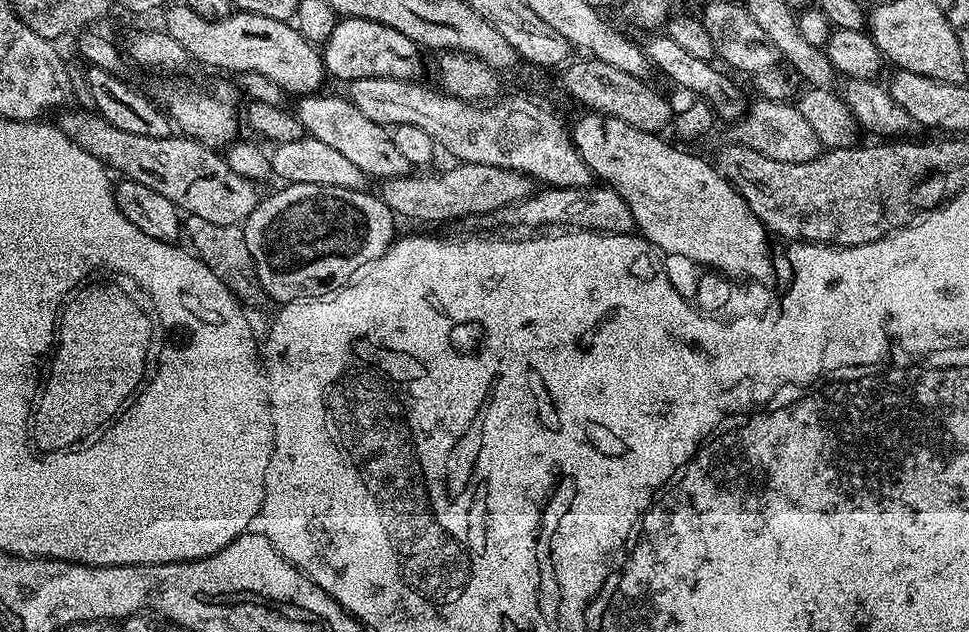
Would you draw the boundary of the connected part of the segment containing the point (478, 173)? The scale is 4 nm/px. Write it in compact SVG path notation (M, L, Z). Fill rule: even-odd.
M463 162L451 166L453 168L436 172L433 176L413 174L385 180L379 185L378 195L397 217L409 216L412 220L460 220L463 216L479 218L487 212L517 204L533 195L532 177L521 172Z

